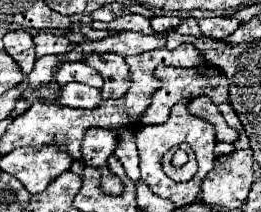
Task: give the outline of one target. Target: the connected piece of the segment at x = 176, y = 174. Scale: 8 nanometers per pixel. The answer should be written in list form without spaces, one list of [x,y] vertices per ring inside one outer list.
[[[188,150],[188,161],[185,165],[179,168],[175,168],[172,165],[171,159],[173,154],[174,153],[167,152],[164,155],[162,159],[163,171],[169,178],[173,179],[175,182],[189,181],[189,179],[191,179],[195,175],[198,169],[195,154],[192,150]]]

